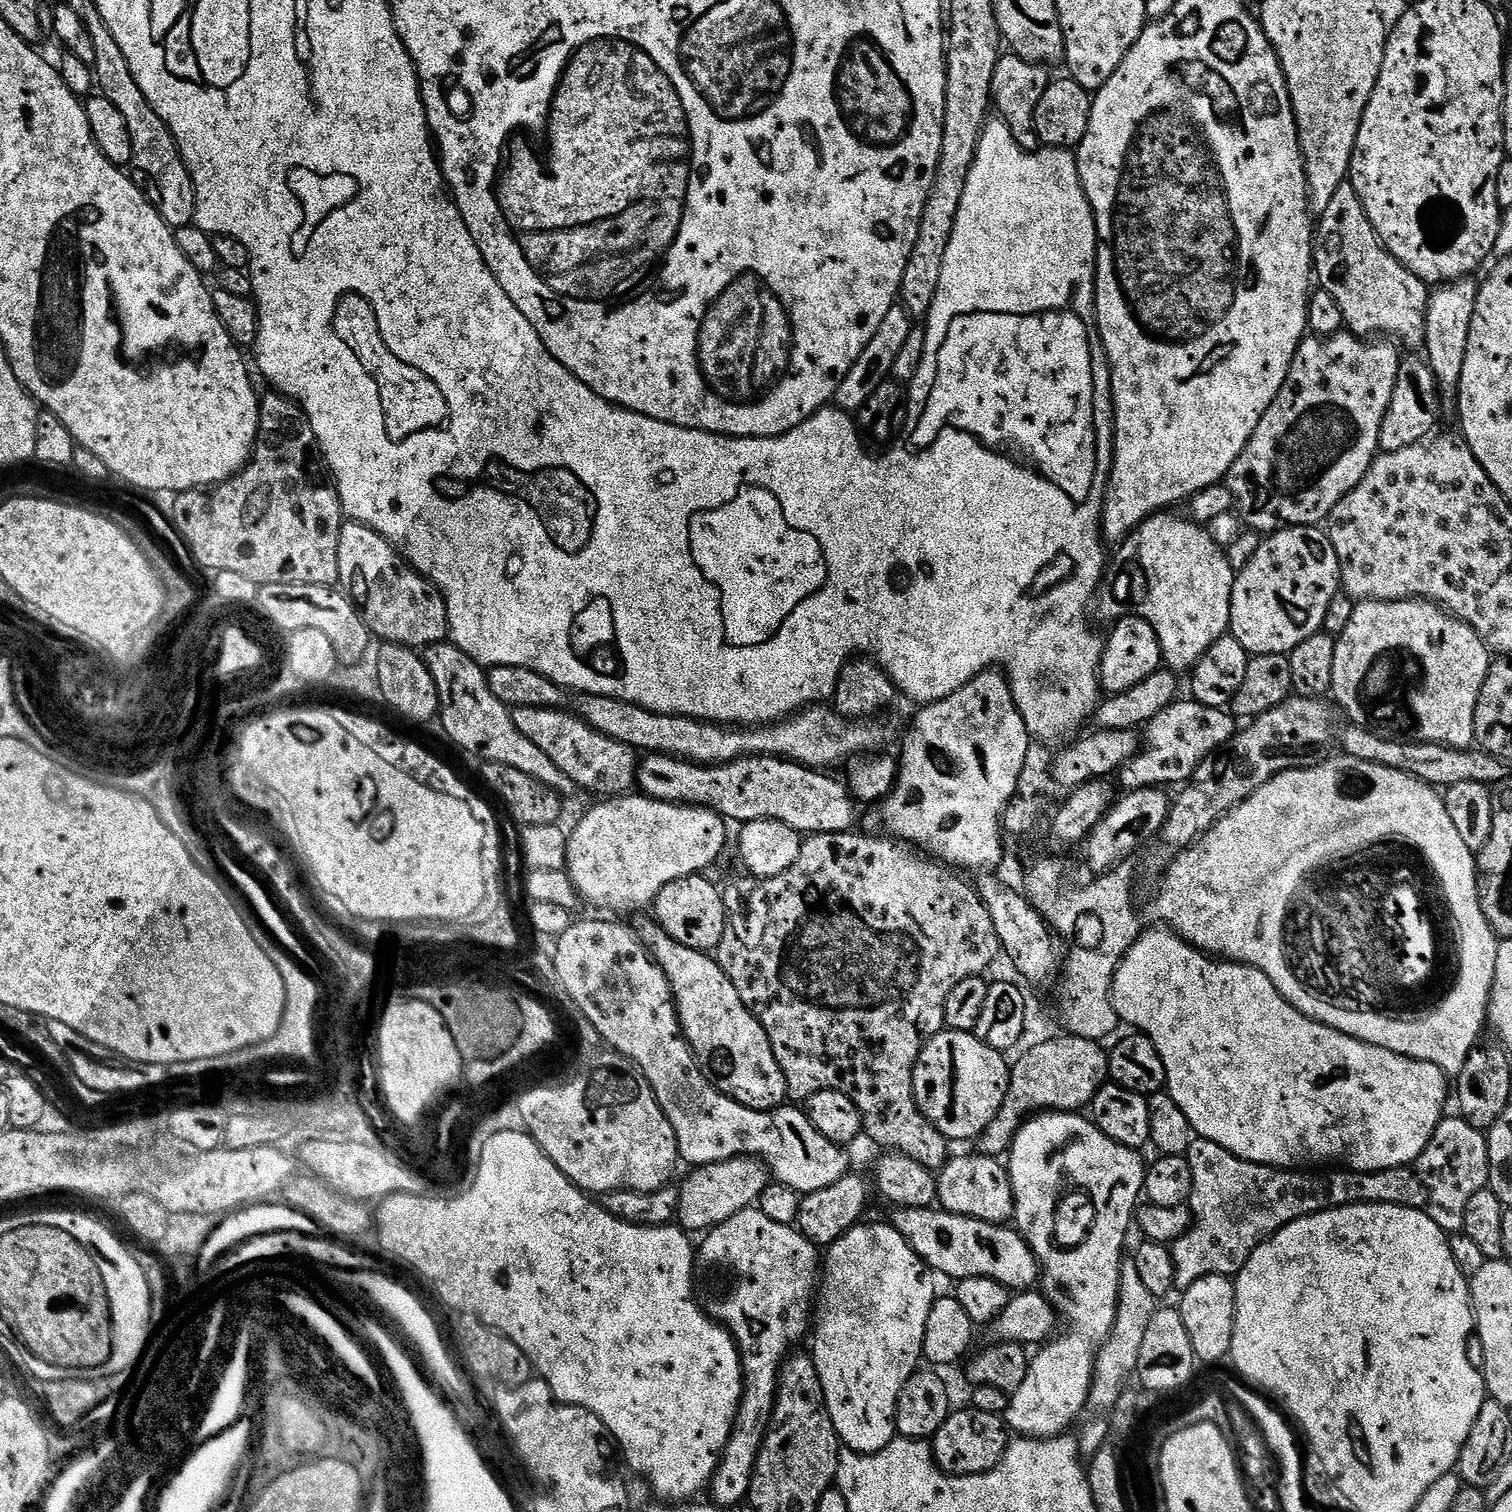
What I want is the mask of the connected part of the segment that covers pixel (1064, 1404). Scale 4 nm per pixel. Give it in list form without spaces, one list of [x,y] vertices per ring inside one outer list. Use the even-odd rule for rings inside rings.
[[[1074,1112],[1033,1115],[1021,1123],[1012,1140],[1006,1156],[1006,1167],[1012,1183],[1014,1227],[1027,1240],[1032,1253],[1042,1265],[1043,1295],[1048,1297],[1053,1308],[1069,1326],[1063,1350],[1056,1344],[1046,1354],[1050,1360],[1033,1359],[1029,1363],[1027,1378],[1011,1395],[1012,1404],[1004,1413],[1004,1421],[1013,1433],[1021,1437],[1055,1439],[1067,1433],[1090,1396],[1090,1388],[1094,1386],[1096,1355],[1116,1323],[1124,1265],[1124,1239],[1128,1236],[1128,1227],[1134,1224],[1134,1213],[1138,1208],[1136,1199],[1141,1199],[1144,1190],[1146,1164],[1140,1161],[1140,1155],[1137,1149],[1111,1140],[1087,1115]]]

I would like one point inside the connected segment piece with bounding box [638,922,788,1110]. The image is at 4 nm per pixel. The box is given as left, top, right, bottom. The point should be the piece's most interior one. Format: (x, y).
(732, 1046)

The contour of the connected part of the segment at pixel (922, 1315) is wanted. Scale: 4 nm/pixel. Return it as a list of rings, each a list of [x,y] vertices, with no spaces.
[[[860,1222],[850,1229],[839,1240],[834,1241],[827,1249],[828,1257],[822,1260],[822,1279],[818,1284],[818,1299],[814,1304],[814,1332],[816,1337],[812,1340],[810,1355],[812,1361],[816,1363],[820,1385],[824,1391],[824,1407],[827,1408],[832,1425],[840,1438],[841,1445],[850,1452],[863,1452],[871,1454],[880,1452],[897,1435],[896,1430],[896,1403],[906,1386],[910,1377],[915,1376],[922,1364],[924,1354],[924,1335],[926,1334],[926,1322],[932,1309],[932,1305],[938,1299],[936,1284],[933,1273],[930,1271],[924,1259],[919,1256],[912,1247],[902,1238],[902,1234],[897,1228],[893,1228],[891,1223],[866,1224]]]

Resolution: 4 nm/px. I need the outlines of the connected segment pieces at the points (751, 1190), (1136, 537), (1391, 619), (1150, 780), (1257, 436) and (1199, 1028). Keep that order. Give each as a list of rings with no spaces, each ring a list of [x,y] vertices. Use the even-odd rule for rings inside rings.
[[[756,1158],[723,1160],[717,1164],[701,1164],[679,1185],[680,1205],[678,1224],[689,1234],[707,1233],[716,1225],[734,1218],[734,1214],[745,1212],[761,1199],[764,1189],[770,1184],[770,1173]]]
[[[1165,510],[1149,516],[1138,527],[1133,528],[1116,552],[1116,565],[1111,565],[1106,576],[1106,588],[1110,600],[1120,600],[1124,608],[1132,608],[1132,616],[1142,618],[1154,626],[1158,634],[1160,655],[1163,663],[1177,674],[1191,673],[1196,663],[1208,653],[1213,642],[1229,631],[1230,598],[1237,571],[1228,561],[1228,553],[1216,545],[1207,527],[1184,516],[1171,516]]]
[[[1365,600],[1362,610],[1356,610],[1345,629],[1335,637],[1334,670],[1330,696],[1340,703],[1340,708],[1349,716],[1351,723],[1358,728],[1365,728],[1387,740],[1403,740],[1414,744],[1445,744],[1448,748],[1471,749],[1476,744],[1474,714],[1480,687],[1488,677],[1490,667],[1490,649],[1484,639],[1473,630],[1465,620],[1460,620],[1451,612],[1431,600]]]
[[[1191,698],[1173,701],[1146,725],[1146,747],[1140,756],[1144,772],[1143,783],[1148,786],[1180,786],[1187,783],[1206,757],[1225,747],[1236,736],[1236,724],[1237,719],[1225,709],[1202,706]]]
[[[1312,334],[1309,335],[1307,338],[1301,340],[1300,345],[1296,347],[1296,353],[1294,354],[1294,358],[1292,359],[1292,364],[1288,368],[1288,377],[1286,378],[1286,382],[1284,383],[1283,386],[1280,387],[1280,392],[1274,398],[1274,402],[1272,403],[1272,405],[1269,408],[1267,408],[1267,410],[1264,411],[1264,416],[1258,422],[1258,426],[1254,430],[1254,434],[1248,440],[1248,444],[1242,450],[1242,454],[1239,456],[1239,458],[1236,459],[1236,461],[1234,462],[1234,466],[1230,471],[1228,471],[1228,475],[1226,477],[1226,485],[1229,491],[1232,492],[1232,499],[1234,501],[1235,511],[1236,512],[1240,511],[1241,518],[1244,519],[1246,523],[1248,523],[1245,525],[1247,525],[1247,527],[1251,529],[1251,531],[1259,534],[1271,534],[1274,532],[1279,532],[1280,529],[1287,528],[1289,526],[1319,525],[1321,522],[1327,521],[1328,515],[1332,513],[1332,511],[1334,510],[1334,506],[1338,506],[1338,502],[1340,501],[1340,499],[1342,499],[1347,492],[1354,491],[1358,486],[1358,482],[1362,482],[1362,478],[1367,474],[1368,468],[1372,464],[1372,461],[1375,460],[1378,455],[1378,449],[1380,447],[1380,442],[1379,442],[1380,427],[1383,424],[1383,418],[1387,414],[1388,407],[1391,404],[1391,396],[1394,394],[1395,382],[1396,379],[1398,378],[1399,366],[1402,361],[1401,349],[1397,347],[1395,343],[1392,342],[1384,342],[1388,344],[1372,344],[1372,343],[1376,343],[1376,342],[1369,342],[1367,339],[1354,336],[1351,334],[1337,334],[1337,335],[1325,336],[1323,338]]]
[[[1156,928],[1153,932],[1141,931],[1140,937],[1125,952],[1123,960],[1112,973],[1110,999],[1117,1017],[1132,1027],[1129,1029],[1139,1030],[1150,1038],[1150,1042],[1154,1042],[1166,1070],[1166,1095],[1174,1101],[1178,1110],[1182,1110],[1182,1114],[1188,1116],[1193,1133],[1199,1139],[1209,1140],[1230,1150],[1230,1154],[1246,1162],[1285,1170],[1295,1169],[1296,1160],[1341,1160],[1344,1163],[1341,1165],[1353,1172],[1385,1172],[1391,1168],[1403,1168],[1406,1164],[1413,1164],[1424,1153],[1434,1130],[1446,1115],[1444,1103],[1448,1100],[1449,1077],[1438,1066],[1394,1054],[1394,1050],[1386,1050],[1358,1038],[1350,1038],[1330,1026],[1322,1026],[1306,1018],[1306,1014],[1294,1010],[1294,1006],[1290,1006],[1290,1002],[1286,1002],[1286,998],[1278,994],[1278,990],[1270,982],[1270,978],[1262,974],[1262,970],[1252,968],[1249,964],[1221,962],[1192,944],[1187,944],[1171,930],[1163,932]],[[1196,1092],[1220,1092],[1225,1104],[1192,1104],[1196,1100]]]

